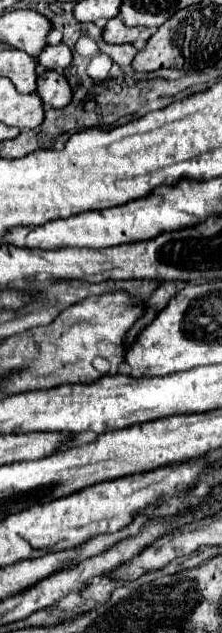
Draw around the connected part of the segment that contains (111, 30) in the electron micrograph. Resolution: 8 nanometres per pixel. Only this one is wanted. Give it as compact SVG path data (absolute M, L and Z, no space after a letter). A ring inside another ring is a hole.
M121 16L107 20L103 28L103 40L107 44L131 44L137 38L141 38L141 28L127 28Z

